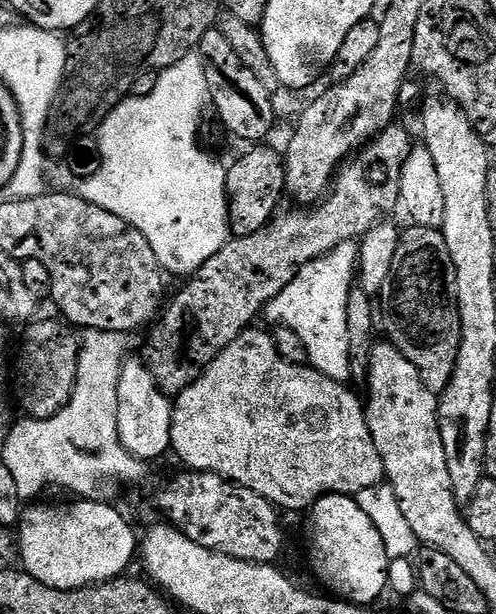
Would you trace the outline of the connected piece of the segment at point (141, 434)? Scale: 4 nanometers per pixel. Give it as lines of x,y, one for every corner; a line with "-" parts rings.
125,359
118,382
118,432
126,450
137,460
149,462
169,455
172,446
172,410
174,404
152,377
143,359

